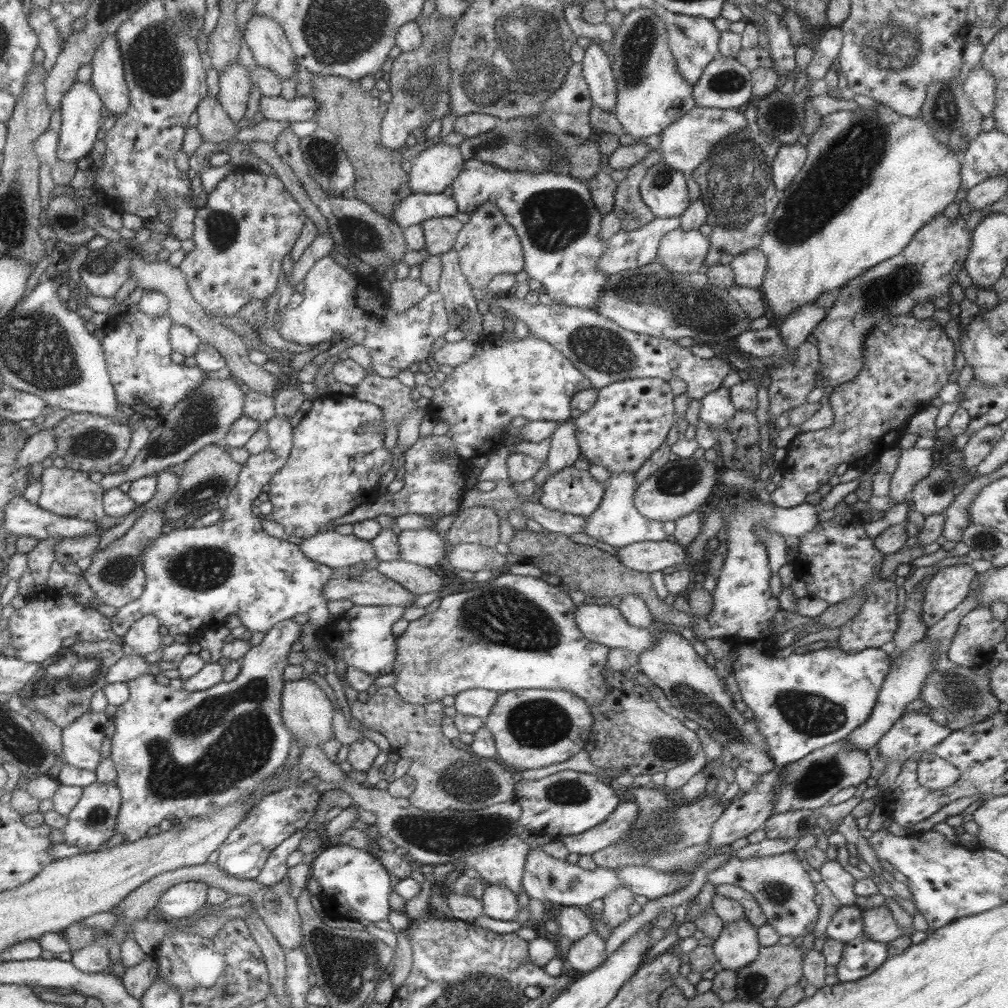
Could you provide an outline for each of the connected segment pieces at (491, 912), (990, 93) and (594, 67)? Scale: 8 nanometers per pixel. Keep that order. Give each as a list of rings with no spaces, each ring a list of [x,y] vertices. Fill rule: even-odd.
[[[489,883],[480,898],[483,914],[495,920],[515,921],[517,909],[520,907],[515,896],[505,886]]]
[[[978,63],[963,81],[967,98],[983,117],[990,116],[994,109],[996,91],[994,78],[990,77],[989,72],[985,72]]]
[[[590,38],[590,44],[584,48],[581,64],[582,76],[588,86],[592,106],[598,106],[605,112],[613,113],[616,81],[613,79],[605,45],[597,38]]]

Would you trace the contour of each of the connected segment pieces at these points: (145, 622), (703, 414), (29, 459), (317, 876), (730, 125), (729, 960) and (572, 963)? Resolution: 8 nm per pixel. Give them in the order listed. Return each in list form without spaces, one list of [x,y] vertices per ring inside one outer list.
[[[145,615],[140,619],[132,622],[127,632],[120,638],[123,643],[132,648],[139,656],[145,656],[149,652],[157,652],[158,648],[162,646],[159,634],[160,621],[153,615]]]
[[[719,387],[700,399],[699,423],[710,428],[717,428],[729,421],[735,415],[735,408],[731,404],[727,387]]]
[[[37,429],[26,437],[25,444],[16,456],[16,465],[19,468],[29,468],[32,464],[41,462],[51,452],[55,452],[56,442],[54,441],[53,429]]]
[[[347,845],[325,846],[309,865],[309,876],[321,886],[318,896],[324,904],[322,913],[333,920],[387,921],[387,896],[392,892],[394,879],[372,854]]]
[[[695,105],[689,112],[679,117],[679,120],[667,125],[661,131],[662,160],[669,169],[673,169],[684,174],[694,173],[702,167],[702,164],[717,148],[717,144],[724,142],[726,138],[735,135],[740,130],[749,126],[743,115],[742,109],[720,109],[707,108]]]
[[[745,917],[725,923],[712,942],[717,968],[735,972],[753,962],[759,947],[756,928]]]
[[[592,930],[589,934],[574,940],[564,955],[565,963],[578,974],[589,972],[593,967],[599,966],[605,954],[604,941]]]

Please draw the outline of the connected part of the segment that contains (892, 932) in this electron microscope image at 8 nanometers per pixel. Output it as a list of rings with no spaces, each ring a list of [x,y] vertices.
[[[872,908],[863,910],[862,921],[864,926],[862,931],[875,942],[887,943],[899,936],[910,936],[913,928],[902,929],[899,927],[891,912],[887,908]]]

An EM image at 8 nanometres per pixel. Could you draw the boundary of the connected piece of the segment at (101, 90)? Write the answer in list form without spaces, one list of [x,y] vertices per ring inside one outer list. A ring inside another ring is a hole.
[[[114,34],[106,36],[95,49],[91,61],[90,84],[97,91],[109,114],[119,115],[130,105],[124,81],[123,63]]]

